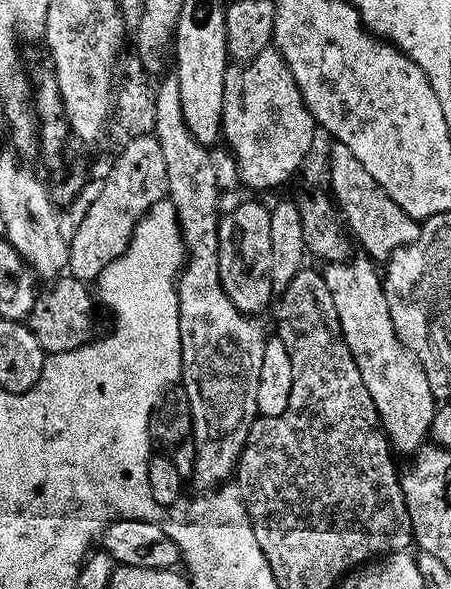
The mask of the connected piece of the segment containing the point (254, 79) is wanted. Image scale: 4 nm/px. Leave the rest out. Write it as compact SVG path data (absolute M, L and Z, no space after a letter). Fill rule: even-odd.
M269 49L262 53L261 57L252 63L243 65L229 66L226 73L226 89L224 90L224 129L223 138L228 139L228 143L232 146L232 151L236 154L236 167L240 170L240 179L252 191L272 191L275 187L280 187L283 183L288 183L300 171L300 166L308 159L308 154L312 151L312 146L316 143L316 131L318 132L318 124L311 113L308 111L307 105L304 103L302 93L298 89L298 81L294 81L294 73L290 73L290 65L286 65L286 61L280 56L280 52L275 49Z

